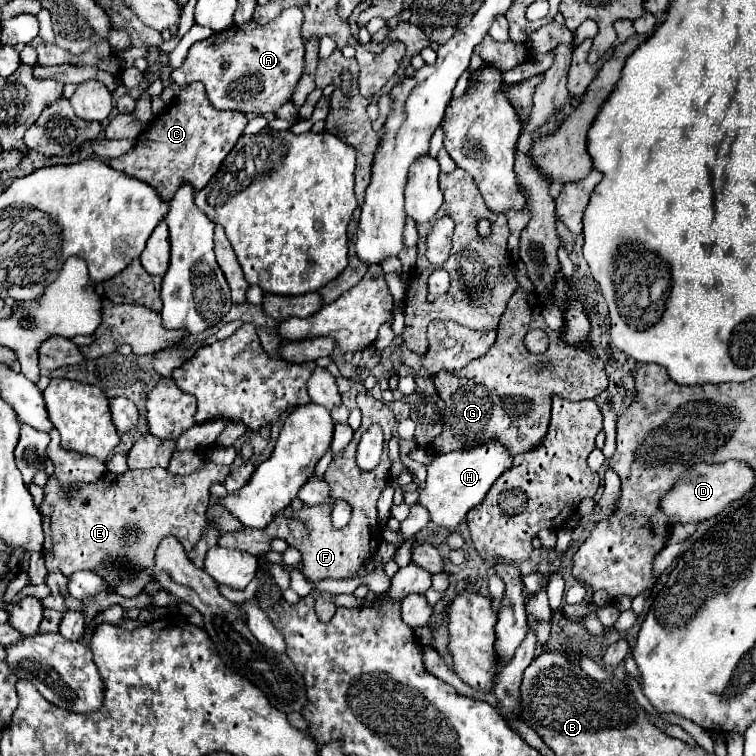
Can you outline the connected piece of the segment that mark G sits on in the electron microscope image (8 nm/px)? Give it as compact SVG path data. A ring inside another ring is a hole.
M518 288L502 314L498 338L492 348L460 372L438 372L434 376L436 390L446 402L442 434L432 440L438 454L468 450L490 440L498 440L510 450L510 456L534 450L548 430L552 394L580 402L596 400L606 390L608 378L600 358L594 354L594 348L586 346L586 350L570 350L570 346L562 346L558 342L558 332L552 330L552 334L548 334L548 350L540 356L528 354L524 348L524 334L530 328L542 328L546 334L550 332L542 318L540 298ZM542 362L550 362L552 370L538 372L536 366Z

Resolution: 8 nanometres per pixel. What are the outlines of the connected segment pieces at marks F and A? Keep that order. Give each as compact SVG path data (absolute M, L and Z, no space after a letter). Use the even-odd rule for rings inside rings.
M360 394L356 398L356 402L358 402L358 408L362 412L362 426L356 430L356 434L354 434L352 442L346 446L344 454L334 458L330 462L326 474L324 474L324 478L328 478L328 486L336 486L336 498L342 498L352 506L350 524L342 530L332 528L330 508L326 504L324 506L314 506L314 508L304 506L304 510L300 510L300 512L294 512L292 508L288 508L282 514L276 514L266 530L256 532L256 529L245 527L240 532L221 534L218 538L219 546L244 551L258 557L271 550L270 542L272 539L279 538L286 541L290 546L294 546L296 550L300 550L300 554L302 554L302 560L300 560L302 574L312 584L316 584L320 580L326 580L326 578L342 580L342 578L358 576L358 570L362 568L362 564L366 560L370 560L370 556L376 554L376 548L380 544L380 538L378 538L380 524L376 520L376 500L378 500L380 492L384 490L384 486L388 482L390 460L388 460L388 454L382 454L382 460L378 462L378 466L372 472L364 472L356 466L356 448L358 448L360 436L372 424L382 426L386 442L388 442L392 438L392 430L396 426L396 420L394 420L392 410L388 410L388 404L376 400L368 394Z
M286 8L266 26L250 22L244 28L230 26L224 32L212 34L190 46L184 64L172 70L170 78L182 88L192 82L202 82L208 100L218 110L238 110L258 116L274 114L292 100L304 74L302 18L302 10Z

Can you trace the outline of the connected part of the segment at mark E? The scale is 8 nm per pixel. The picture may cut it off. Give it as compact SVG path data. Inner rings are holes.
M206 460L206 466L190 476L176 476L164 468L154 470L128 470L124 474L106 472L98 482L84 484L76 482L70 488L64 488L56 476L48 478L44 486L44 498L40 504L42 512L42 530L44 530L44 550L42 556L46 560L46 570L60 570L64 576L72 576L78 570L98 570L114 564L116 560L126 560L140 570L154 566L154 554L162 538L174 536L182 542L182 546L190 552L194 544L202 538L208 522L206 508L210 504L210 486L214 482L224 482L230 474L228 466L218 466Z

